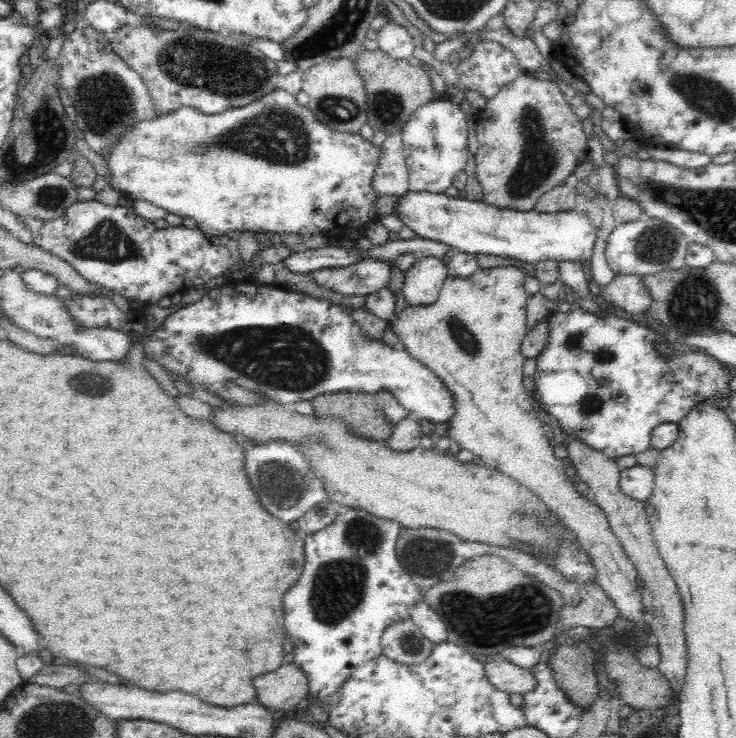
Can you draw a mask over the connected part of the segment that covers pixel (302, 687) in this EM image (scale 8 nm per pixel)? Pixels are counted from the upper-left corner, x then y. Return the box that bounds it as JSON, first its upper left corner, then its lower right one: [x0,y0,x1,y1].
[252,663,307,715]

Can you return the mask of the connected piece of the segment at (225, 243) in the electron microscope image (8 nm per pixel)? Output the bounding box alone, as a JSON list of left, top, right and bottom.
[24,200,241,303]

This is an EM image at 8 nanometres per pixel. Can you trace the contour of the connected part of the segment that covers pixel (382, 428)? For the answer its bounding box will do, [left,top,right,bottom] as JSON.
[311,393,393,442]

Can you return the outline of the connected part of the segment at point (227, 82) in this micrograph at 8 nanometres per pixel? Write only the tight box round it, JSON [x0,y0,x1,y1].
[109,25,280,116]

